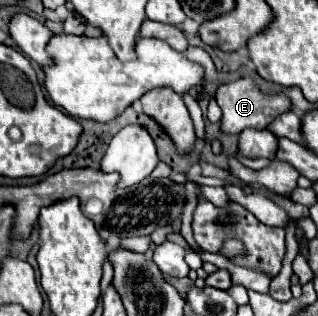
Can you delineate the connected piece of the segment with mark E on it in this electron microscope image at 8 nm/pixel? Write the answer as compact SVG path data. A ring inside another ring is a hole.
M241 78L229 84L223 84L217 88L217 104L223 110L221 116L221 132L223 134L241 134L245 128L255 128L255 130L263 130L275 116L279 116L281 112L287 112L291 108L289 98L285 98L283 94L261 94L251 78Z

